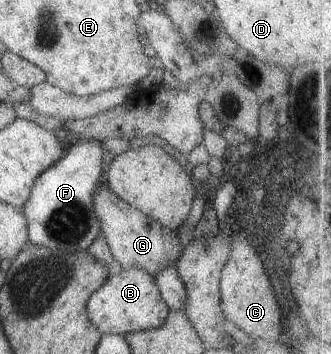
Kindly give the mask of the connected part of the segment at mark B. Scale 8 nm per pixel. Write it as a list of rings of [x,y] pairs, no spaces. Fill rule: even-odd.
[[[123,269],[117,276],[110,276],[89,296],[86,309],[88,319],[103,335],[124,335],[160,327],[169,308],[155,286],[154,278],[143,269]]]

